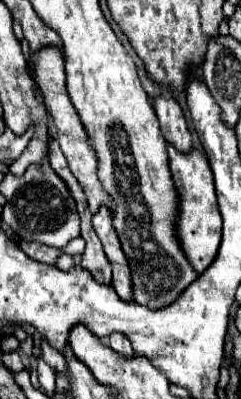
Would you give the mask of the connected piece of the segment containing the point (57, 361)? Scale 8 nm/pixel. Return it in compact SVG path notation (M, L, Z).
M42 337L42 359L44 359L52 369L56 369L56 371L60 371L60 373L66 371L66 361L64 361L64 357L60 355L60 351L56 351L54 347L50 347L44 337Z

